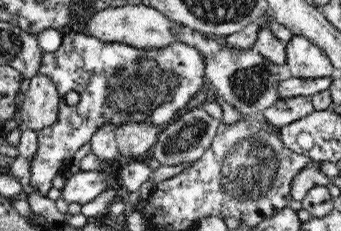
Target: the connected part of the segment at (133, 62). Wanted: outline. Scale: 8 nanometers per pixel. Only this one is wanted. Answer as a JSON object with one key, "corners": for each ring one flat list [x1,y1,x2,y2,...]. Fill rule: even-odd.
{"corners":[[67,30,62,33,59,49,53,53,44,53,40,74,53,81,62,100,59,104,57,121,36,131,38,147,34,157,29,160,31,175,28,185,33,191,45,197,53,187,53,179,70,169,75,152,82,145,90,143,91,137,103,121,110,121,116,126,129,120,148,121,153,125,164,127,177,117,175,113,185,107,187,101,201,89,205,71,200,52,182,42,175,43,167,49,144,51,123,43,103,42,88,33,73,33],[70,92,79,94,79,101,75,105,67,104,65,101,65,95]]}

